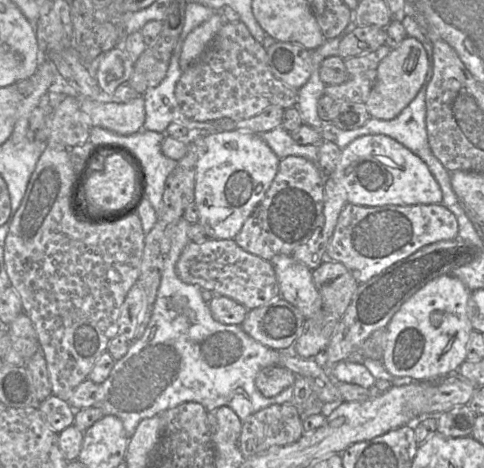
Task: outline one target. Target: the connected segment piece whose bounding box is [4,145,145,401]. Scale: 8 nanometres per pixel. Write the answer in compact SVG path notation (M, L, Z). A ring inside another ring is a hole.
M47 145L36 164L27 184L25 194L12 218L4 244L4 264L10 285L17 291L22 302L23 312L30 318L34 325L38 342L47 363L52 393L65 401L80 383L88 379L97 359L102 353L107 351L109 341L118 335L120 307L128 291L138 280L145 239L141 220L134 212L112 223L90 224L76 220L70 211L68 203L68 191L73 173L74 170L68 149L64 146Z

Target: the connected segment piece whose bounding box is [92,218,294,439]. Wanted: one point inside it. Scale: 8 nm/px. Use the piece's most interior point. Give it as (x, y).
(184, 355)

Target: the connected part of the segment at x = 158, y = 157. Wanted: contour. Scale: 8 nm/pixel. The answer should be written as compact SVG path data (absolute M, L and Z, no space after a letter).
M91 127L89 141L93 144L114 142L125 145L135 156L139 163L142 178L142 198L147 198L153 209L159 215L163 208L163 191L167 176L175 168L178 161L166 157L161 151L161 144L165 133L150 130L141 130L131 135L119 135L101 127Z

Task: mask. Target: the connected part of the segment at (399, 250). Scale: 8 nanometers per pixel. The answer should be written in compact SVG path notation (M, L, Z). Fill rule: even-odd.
M347 203L327 246L326 260L342 263L361 284L426 245L457 237L458 221L442 203L384 206Z

